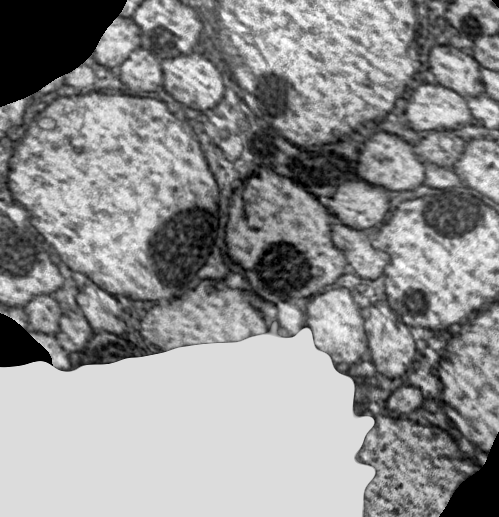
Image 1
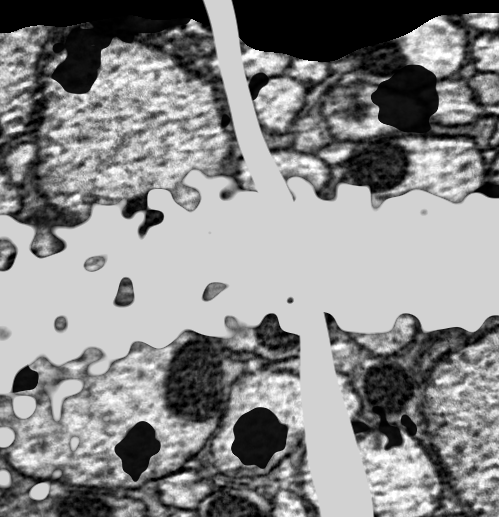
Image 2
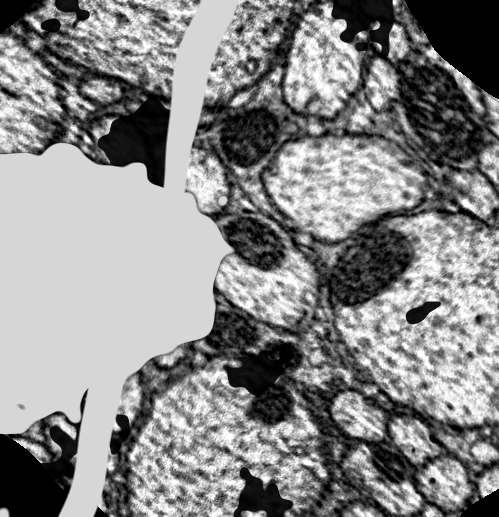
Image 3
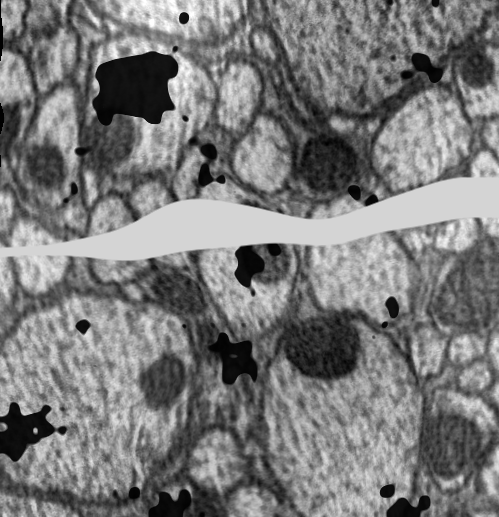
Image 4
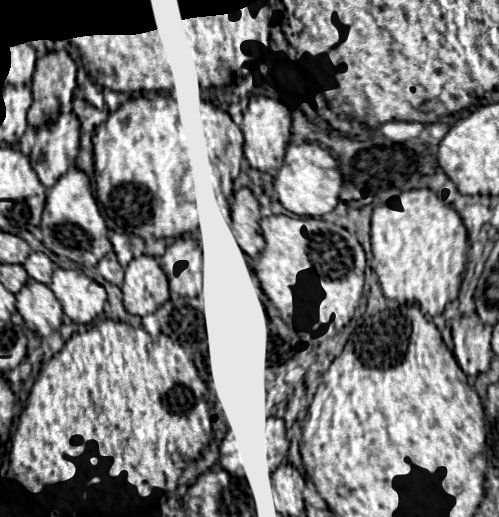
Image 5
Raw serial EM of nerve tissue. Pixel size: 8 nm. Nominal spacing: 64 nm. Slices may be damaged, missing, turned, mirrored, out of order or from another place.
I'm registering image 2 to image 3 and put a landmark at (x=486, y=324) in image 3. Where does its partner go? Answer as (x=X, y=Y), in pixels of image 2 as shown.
(x=55, y=432)

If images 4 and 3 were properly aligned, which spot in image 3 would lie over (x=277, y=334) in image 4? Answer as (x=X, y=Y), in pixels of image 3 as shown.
(x=322, y=297)

